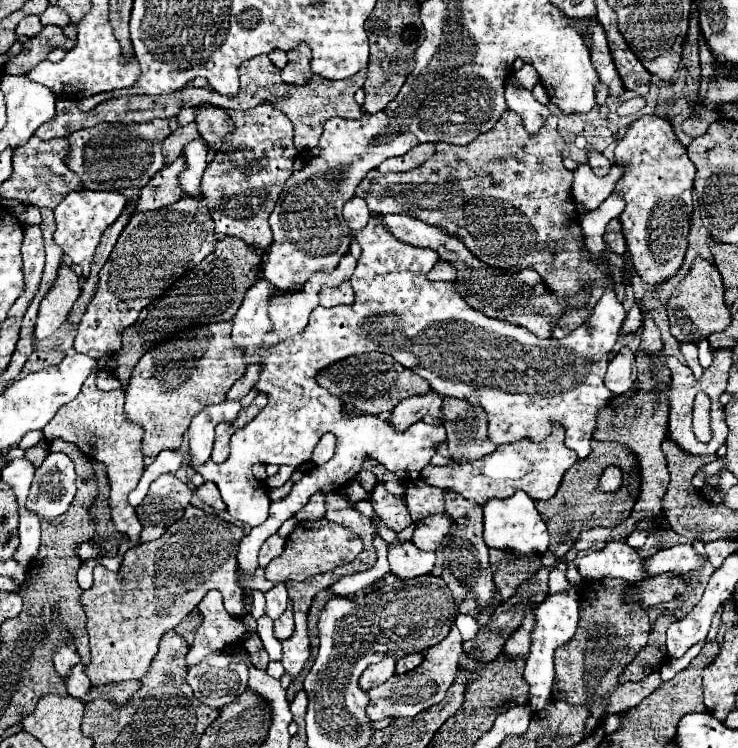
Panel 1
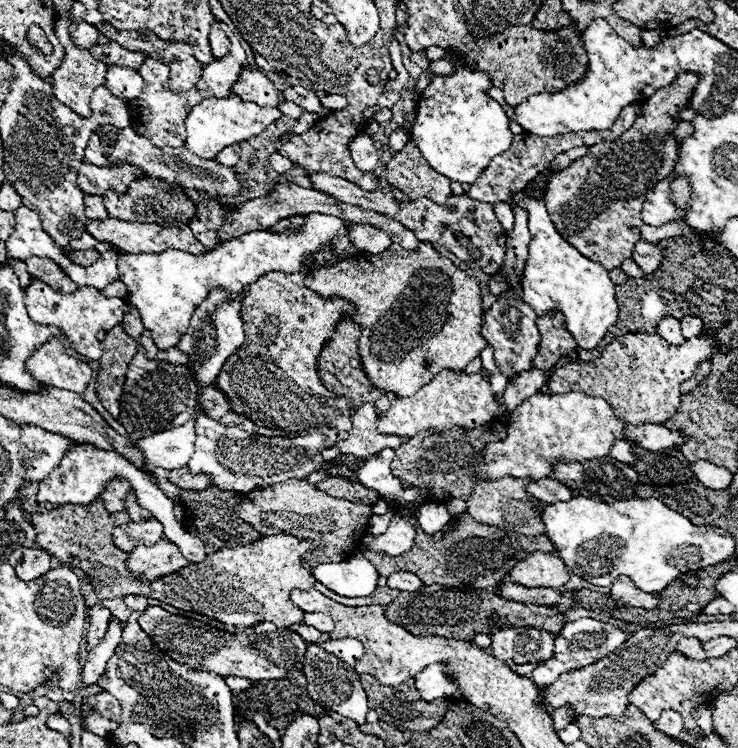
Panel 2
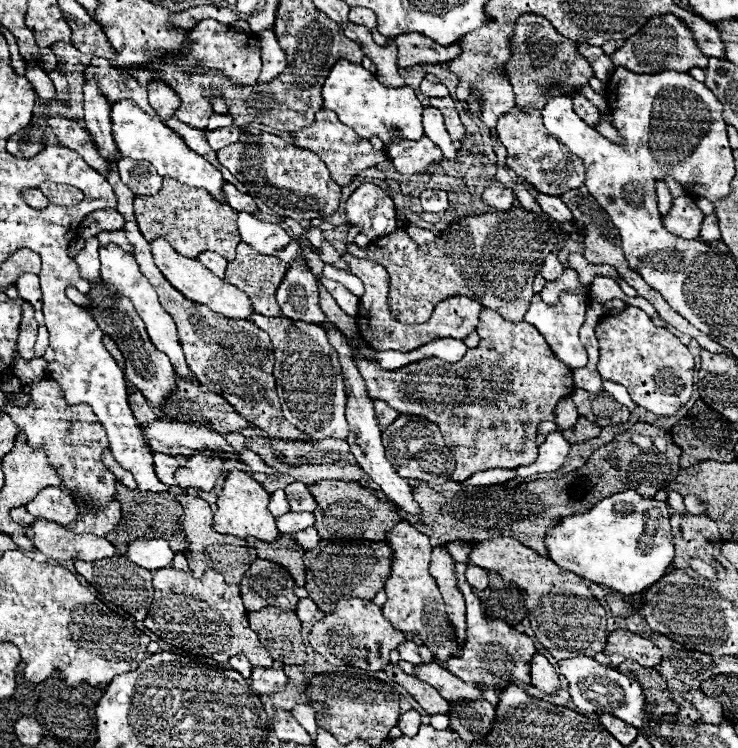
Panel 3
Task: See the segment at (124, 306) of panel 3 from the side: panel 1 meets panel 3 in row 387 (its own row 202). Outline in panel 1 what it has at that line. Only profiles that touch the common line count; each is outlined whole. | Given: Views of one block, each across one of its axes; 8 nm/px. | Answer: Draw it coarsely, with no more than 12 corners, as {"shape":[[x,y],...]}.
{"shape":[[184,158],[166,164],[142,188],[136,212],[180,200]]}

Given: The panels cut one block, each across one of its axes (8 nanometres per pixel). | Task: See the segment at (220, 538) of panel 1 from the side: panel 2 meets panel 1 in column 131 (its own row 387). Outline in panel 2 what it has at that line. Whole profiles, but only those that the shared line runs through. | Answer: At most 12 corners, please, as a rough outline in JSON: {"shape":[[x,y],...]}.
{"shape":[[716,332],[680,346],[614,338],[548,382],[600,396],[628,424],[664,424],[680,384],[718,352]]}

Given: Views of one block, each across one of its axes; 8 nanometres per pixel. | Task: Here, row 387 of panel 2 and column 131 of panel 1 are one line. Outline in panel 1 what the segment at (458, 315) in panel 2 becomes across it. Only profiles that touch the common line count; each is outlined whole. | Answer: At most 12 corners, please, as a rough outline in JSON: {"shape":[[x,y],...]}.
{"shape":[[232,324],[150,348],[126,388],[146,458],[244,372]]}

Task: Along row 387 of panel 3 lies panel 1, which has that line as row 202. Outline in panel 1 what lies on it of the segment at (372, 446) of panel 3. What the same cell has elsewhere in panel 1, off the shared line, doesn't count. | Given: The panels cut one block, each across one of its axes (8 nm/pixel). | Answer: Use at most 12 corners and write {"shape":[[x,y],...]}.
{"shape":[[358,196],[344,204],[342,214],[350,230],[364,228],[368,206]]}

